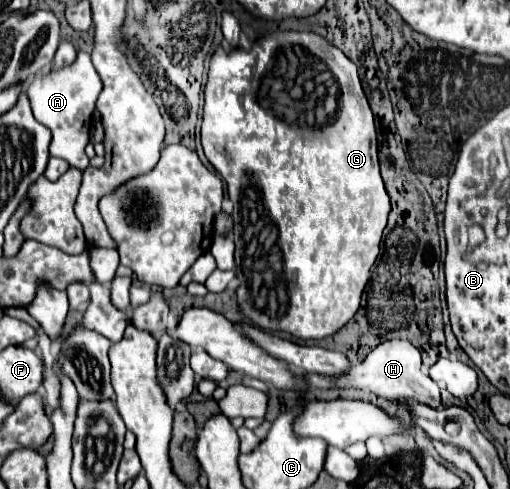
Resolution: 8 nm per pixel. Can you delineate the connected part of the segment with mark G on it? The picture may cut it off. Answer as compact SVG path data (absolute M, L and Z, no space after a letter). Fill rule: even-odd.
M275 32L271 36L265 36L263 40L255 42L253 48L249 52L237 48L237 50L231 50L231 52L225 52L223 48L217 48L215 54L211 56L211 64L209 64L209 80L207 80L207 86L205 86L205 106L203 106L203 124L201 124L201 142L203 142L203 150L205 150L205 156L207 160L213 164L213 168L221 174L221 178L227 182L227 192L229 192L229 198L231 202L235 204L233 208L233 242L235 242L235 272L237 272L237 278L241 278L241 284L239 288L235 290L235 296L237 296L237 304L239 304L239 312L255 326L255 328L261 328L261 330L267 330L267 332L287 332L295 338L301 338L301 340L323 340L331 334L335 334L337 330L341 330L353 316L355 312L359 310L359 304L361 304L361 296L363 296L363 290L371 278L371 268L379 256L379 250L381 250L381 236L383 236L383 228L387 224L387 214L391 212L391 202L389 202L389 196L387 196L387 190L385 190L385 184L383 184L383 178L379 174L379 162L377 162L377 130L375 130L375 120L373 120L373 114L371 114L371 108L367 104L367 98L363 94L363 88L361 88L361 82L359 82L359 76L357 76L357 66L335 46L331 46L325 38L317 36L317 34L311 34L311 32Z

